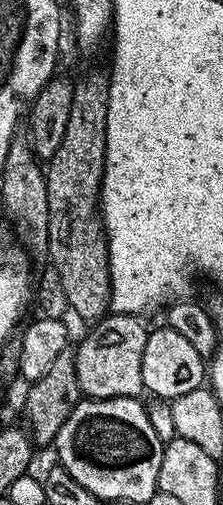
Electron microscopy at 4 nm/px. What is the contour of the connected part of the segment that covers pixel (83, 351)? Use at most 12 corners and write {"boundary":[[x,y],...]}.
{"boundary":[[107,314],[75,347],[85,398],[143,394],[149,330]]}

